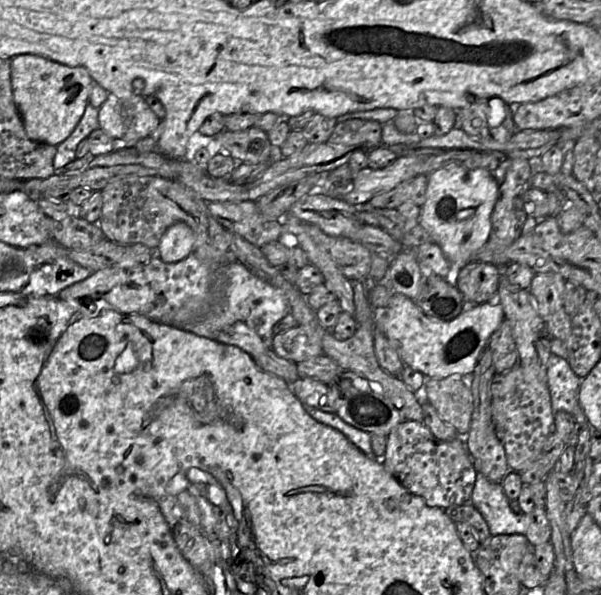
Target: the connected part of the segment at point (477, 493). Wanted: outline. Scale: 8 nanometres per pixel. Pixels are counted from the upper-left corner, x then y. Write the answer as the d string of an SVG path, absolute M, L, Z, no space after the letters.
M477 472L470 503L480 512L489 531L494 535L524 534L529 526L529 516L514 513L502 483L492 482Z

